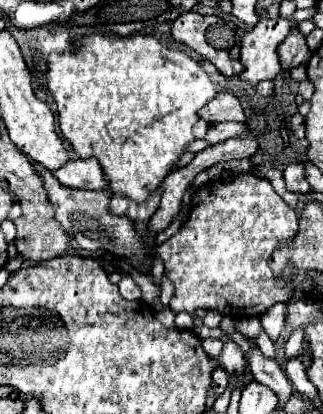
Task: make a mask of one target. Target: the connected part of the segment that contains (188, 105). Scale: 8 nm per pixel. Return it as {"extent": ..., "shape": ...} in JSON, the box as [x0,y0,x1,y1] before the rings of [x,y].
{"extent":[47,34,217,202],"shape":[[[87,34],[79,38],[75,50],[49,54],[47,66],[47,86],[57,102],[63,136],[71,142],[79,158],[99,158],[113,194],[123,194],[135,202],[147,200],[173,170],[185,146],[195,140],[191,128],[199,120],[197,110],[217,94],[197,60],[183,50],[167,48],[155,36]]]}

